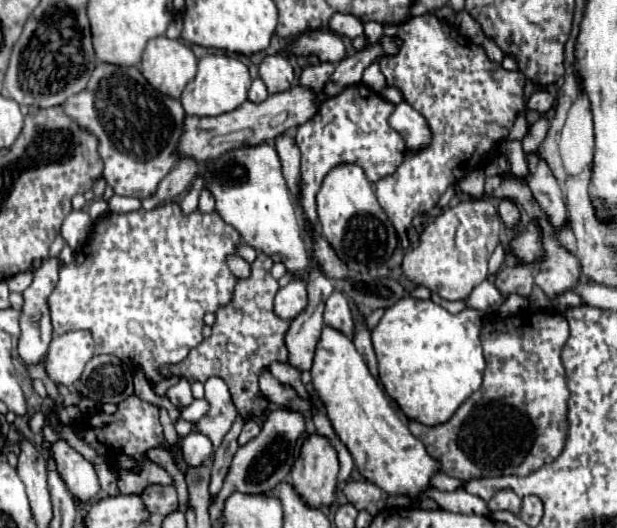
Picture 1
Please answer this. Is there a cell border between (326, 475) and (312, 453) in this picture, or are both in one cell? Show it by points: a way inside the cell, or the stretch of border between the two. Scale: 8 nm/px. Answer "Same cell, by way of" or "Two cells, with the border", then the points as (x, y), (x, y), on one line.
Same cell, by way of (323, 455)

